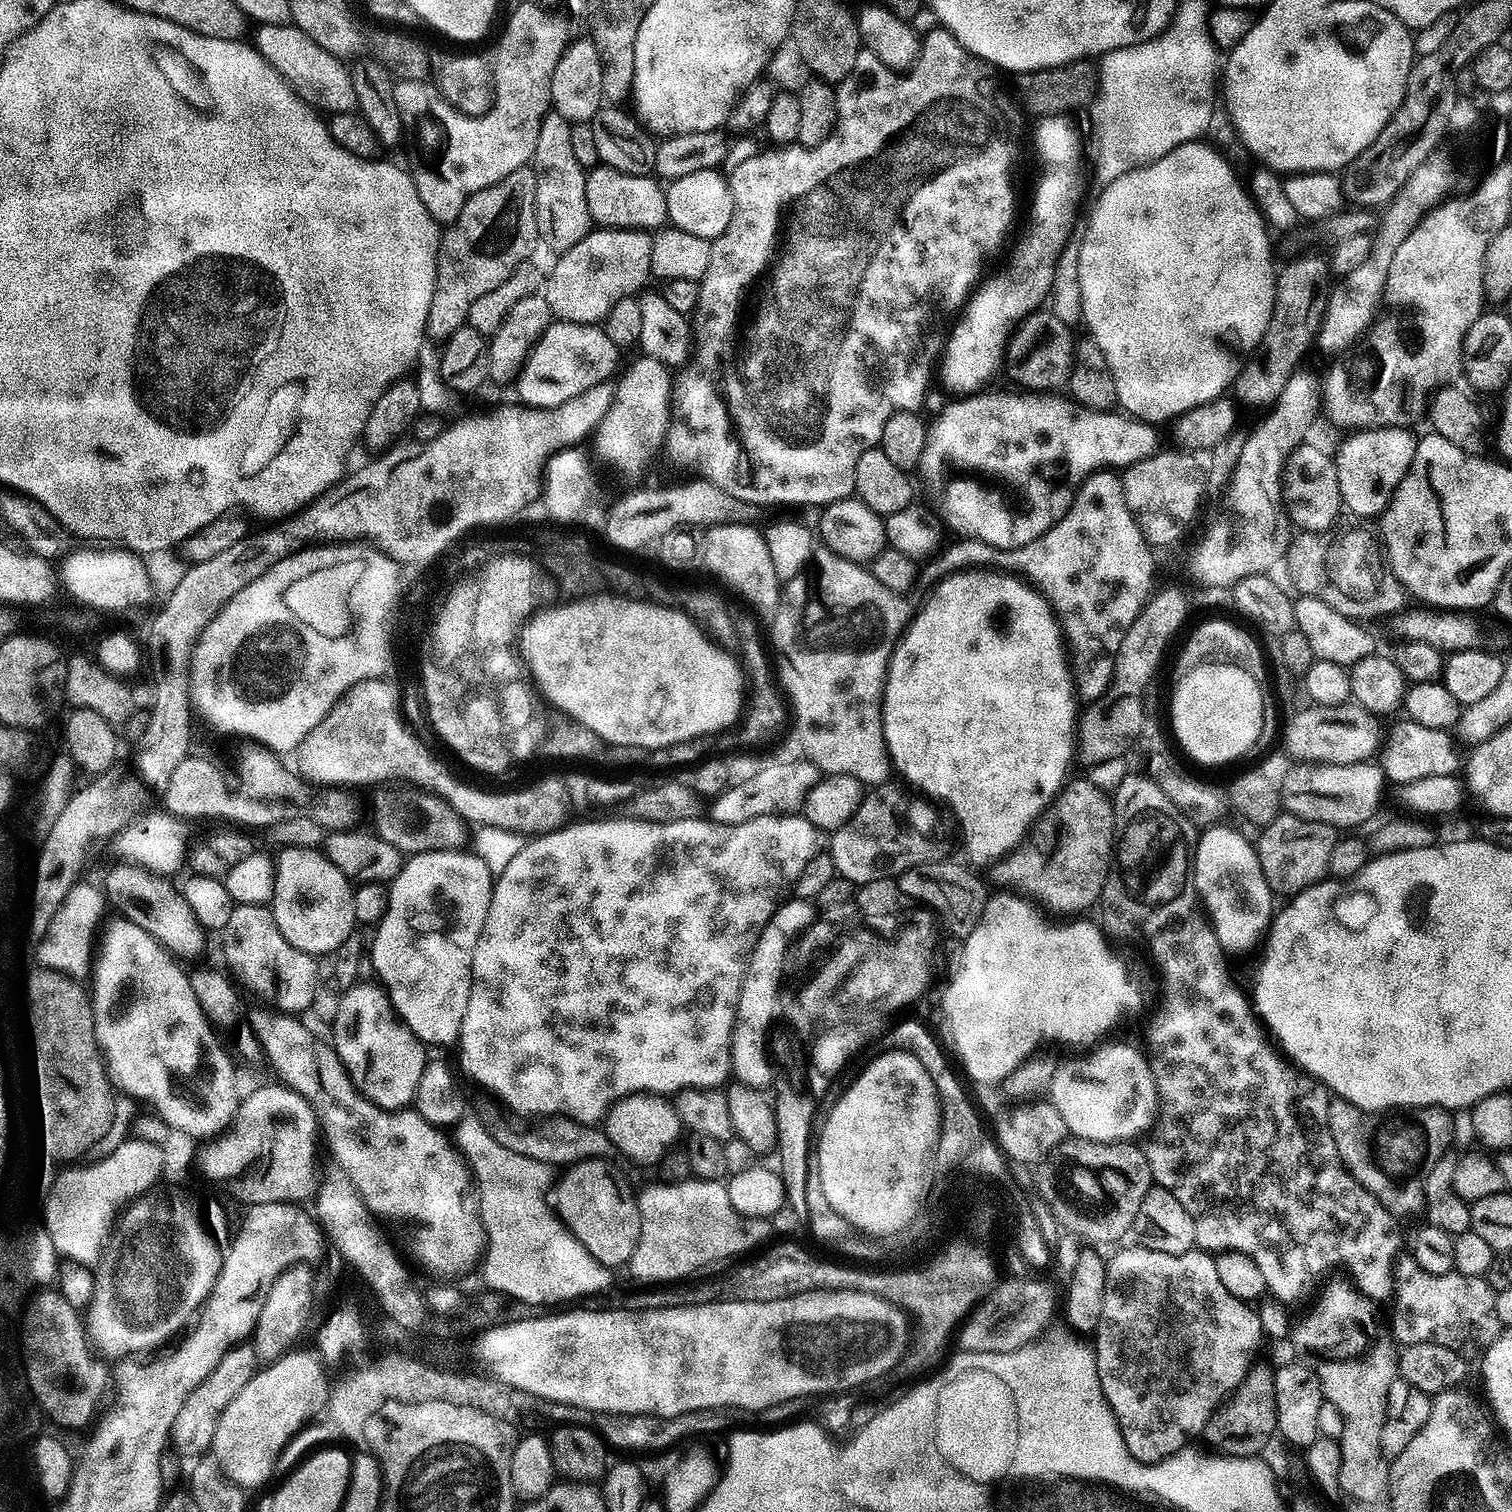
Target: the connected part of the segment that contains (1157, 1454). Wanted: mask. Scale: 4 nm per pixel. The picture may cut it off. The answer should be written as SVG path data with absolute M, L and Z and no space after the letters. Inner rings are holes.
M1133 1246L1133 1248L1120 1248L1106 1260L1106 1286L1102 1298L1102 1314L1098 1318L1098 1326L1094 1333L1094 1351L1096 1353L1096 1369L1098 1382L1102 1386L1102 1394L1122 1430L1122 1438L1126 1442L1126 1450L1138 1462L1143 1464L1157 1464L1168 1456L1189 1447L1193 1443L1192 1436L1199 1437L1204 1427L1212 1420L1216 1409L1235 1391L1245 1373L1251 1367L1252 1354L1257 1350L1260 1340L1264 1336L1260 1313L1249 1301L1234 1298L1226 1286L1218 1279L1218 1270L1213 1253L1208 1250L1193 1250L1182 1254L1162 1254L1158 1250L1150 1250Z

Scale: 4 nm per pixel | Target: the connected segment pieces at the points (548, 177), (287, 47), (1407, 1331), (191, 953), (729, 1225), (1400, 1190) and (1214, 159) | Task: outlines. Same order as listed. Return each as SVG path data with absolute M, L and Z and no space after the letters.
M550 112L543 118L538 132L538 140L535 142L534 154L530 161L530 167L535 174L535 222L539 243L552 251L552 254L565 252L592 230L589 206L586 204L584 169L574 157L570 143L571 123L560 115Z
M291 23L260 24L254 47L269 66L296 91L297 96L324 114L351 112L356 108L352 76L345 61L318 46Z
M1404 1254L1396 1260L1392 1269L1392 1286L1396 1301L1392 1304L1390 1331L1397 1345L1434 1342L1438 1346L1446 1346L1446 1350L1459 1352L1465 1358L1472 1358L1475 1352L1485 1353L1501 1334L1502 1325L1498 1322L1498 1313L1494 1311L1496 1293L1488 1287L1485 1277L1467 1276L1455 1270L1446 1274L1429 1274L1418 1266L1413 1256Z
M124 862L105 874L102 888L111 903L113 900L116 904L124 903L137 908L140 911L137 923L142 925L173 956L188 961L203 954L206 929L200 925L194 910L190 908L190 902L186 902L181 889L177 885L175 888L171 882L173 881L167 876L160 876L150 869L139 868Z
M689 1178L675 1182L652 1184L638 1196L640 1205L640 1233L638 1246L629 1258L626 1268L632 1271L636 1280L645 1280L648 1286L664 1286L669 1282L684 1282L699 1268L708 1268L719 1260L728 1260L731 1256L740 1256L751 1248L756 1248L768 1235L773 1235L773 1228L768 1220L749 1218L738 1214L730 1202L727 1187L719 1180L697 1180Z
M1332 1098L1328 1101L1328 1125L1348 1173L1370 1190L1392 1216L1423 1213L1426 1178L1434 1162L1454 1144L1453 1113L1449 1109L1433 1106L1367 1112L1354 1106L1354 1102Z
M1193 142L1178 146L1152 164L1130 170L1114 178L1114 182L1103 185L1099 189L1100 197L1088 216L1088 225L1084 228L1080 248L1075 249L1078 286L1082 286L1083 327L1088 327L1087 335L1098 346L1098 350L1106 354L1106 366L1110 366L1110 374L1114 374L1119 407L1127 415L1153 426L1160 426L1163 420L1171 422L1186 410L1221 399L1227 393L1224 391L1227 388L1229 391L1235 385L1236 376L1244 367L1246 354L1256 351L1262 334L1266 334L1266 326L1270 326L1270 314L1274 310L1276 276L1274 268L1272 272L1272 244L1268 241L1269 229L1266 221L1249 189L1240 185L1235 170L1210 145L1204 143Z

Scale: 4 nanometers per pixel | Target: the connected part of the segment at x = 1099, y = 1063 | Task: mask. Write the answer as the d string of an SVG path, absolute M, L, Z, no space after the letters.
M1104 1044L1089 1056L1076 1056L1055 1065L1046 1089L1073 1137L1098 1142L1131 1141L1147 1129L1158 1110L1156 1083L1147 1055L1128 1044Z

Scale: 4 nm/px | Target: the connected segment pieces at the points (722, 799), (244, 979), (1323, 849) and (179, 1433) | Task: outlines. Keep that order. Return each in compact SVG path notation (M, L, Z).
M807 758L799 759L776 760L773 764L764 764L741 784L733 783L721 796L711 801L711 819L718 824L741 824L763 816L791 816L799 813L810 790L822 778L817 764L812 764Z
M236 904L222 936L224 956L232 967L231 975L241 985L244 983L258 999L265 1000L268 1003L265 1005L280 1014L304 1014L300 1012L308 1012L313 1007L318 993L317 957L290 946L272 916L271 907Z
M1281 814L1269 824L1263 825L1261 832L1264 833L1261 834L1260 841L1255 841L1254 847L1260 859L1262 874L1273 893L1295 894L1320 883L1328 876L1330 856L1334 854L1338 839L1337 829L1322 822Z
M248 1344L237 1345L223 1356L222 1362L214 1368L214 1370L203 1380L202 1384L190 1394L190 1398L183 1404L182 1409L178 1412L178 1417L174 1420L174 1424L170 1432L171 1445L180 1450L181 1454L186 1456L197 1457L205 1453L212 1445L214 1430L217 1429L218 1418L222 1410L226 1408L234 1400L239 1390L246 1386L246 1382L252 1380L252 1376L258 1368L255 1349Z

